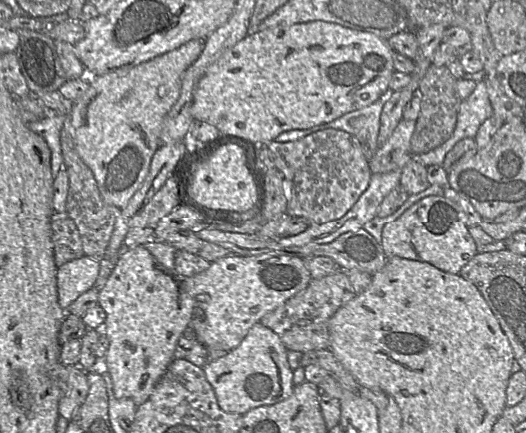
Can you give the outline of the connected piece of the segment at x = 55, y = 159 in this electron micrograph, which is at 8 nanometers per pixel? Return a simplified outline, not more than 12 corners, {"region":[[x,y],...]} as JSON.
{"region":[[69,114],[27,123],[51,150],[54,180],[63,168],[61,131]]}

